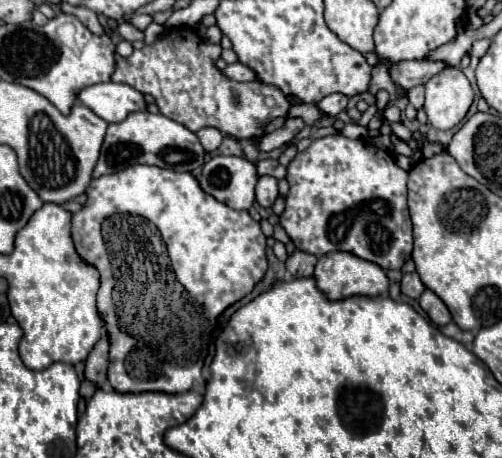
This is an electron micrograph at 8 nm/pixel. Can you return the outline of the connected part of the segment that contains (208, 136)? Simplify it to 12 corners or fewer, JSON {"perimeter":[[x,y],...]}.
{"perimeter":[[204,127],[196,135],[206,151],[216,151],[222,133],[214,127]]}

